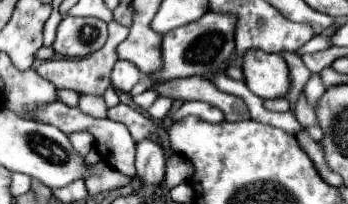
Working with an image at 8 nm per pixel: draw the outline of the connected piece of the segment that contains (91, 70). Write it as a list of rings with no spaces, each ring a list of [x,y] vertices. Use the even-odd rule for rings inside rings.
[[[111,21],[109,23],[109,39],[107,43],[97,51],[97,53],[91,53],[89,57],[85,59],[53,59],[53,61],[43,61],[39,67],[37,67],[37,73],[51,81],[57,89],[71,89],[79,95],[103,95],[105,89],[111,85],[109,83],[109,75],[111,75],[111,69],[115,65],[115,49],[117,45],[125,39],[129,34],[129,28],[119,25],[117,21]]]

